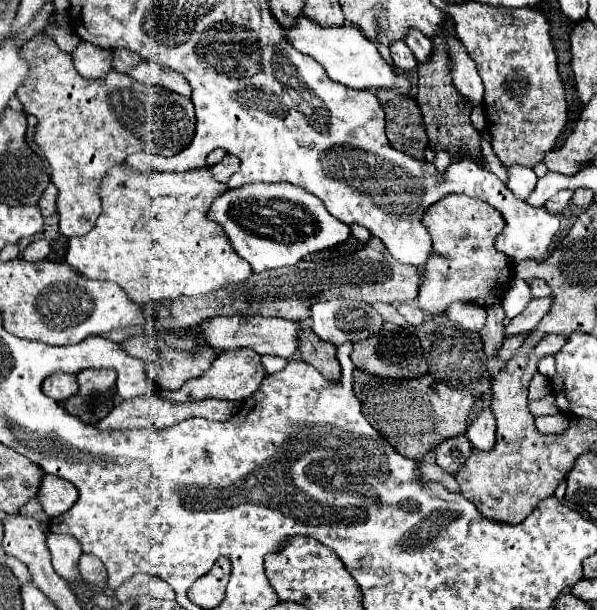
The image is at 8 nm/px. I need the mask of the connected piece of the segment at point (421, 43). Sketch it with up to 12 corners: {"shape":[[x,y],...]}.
{"shape":[[415,31],[405,37],[417,61],[427,61],[433,47],[431,39]]}

